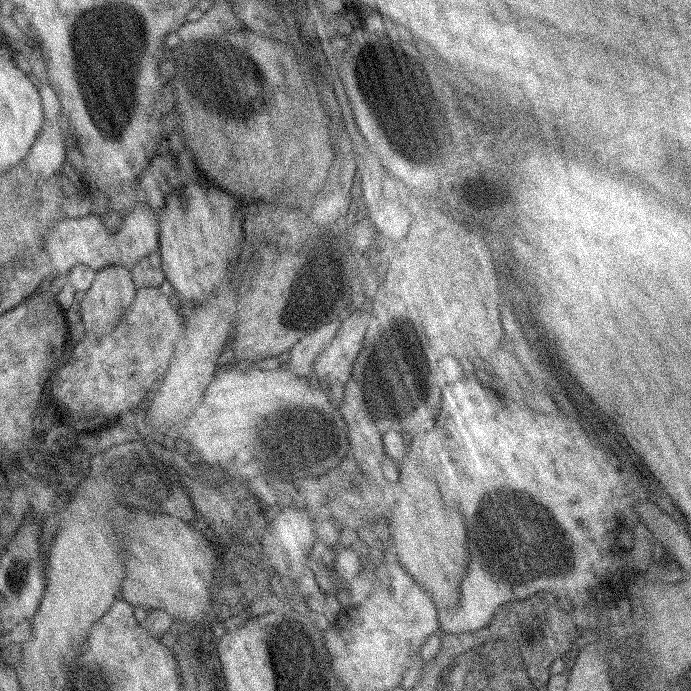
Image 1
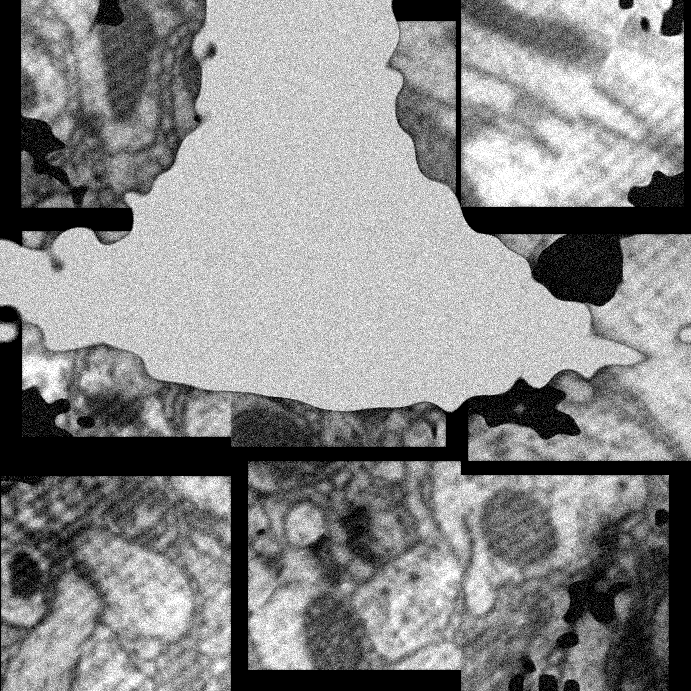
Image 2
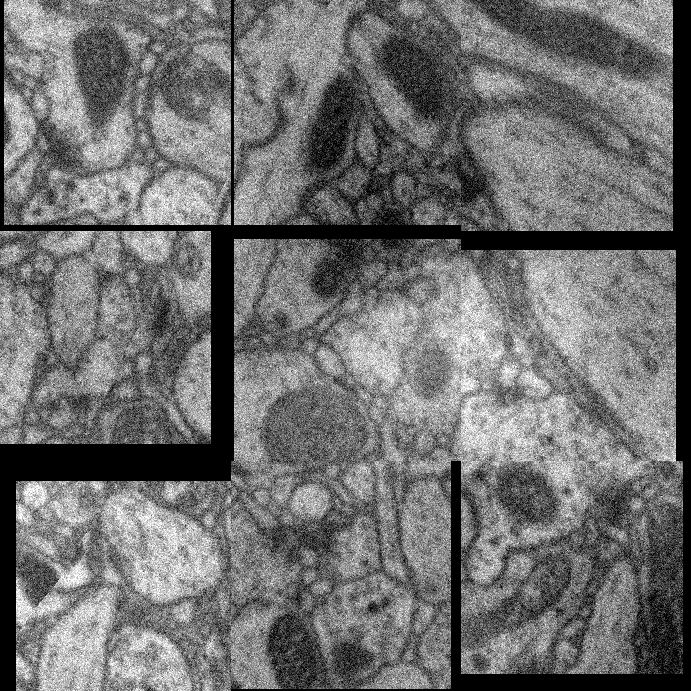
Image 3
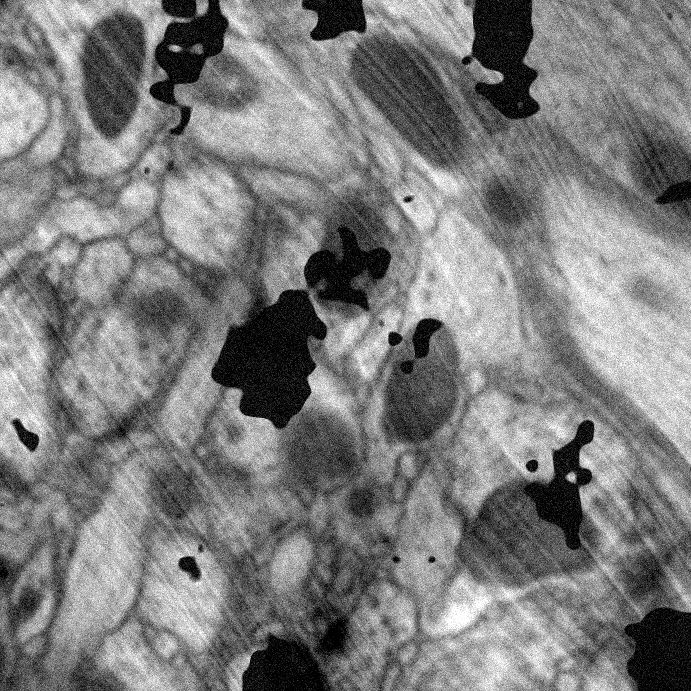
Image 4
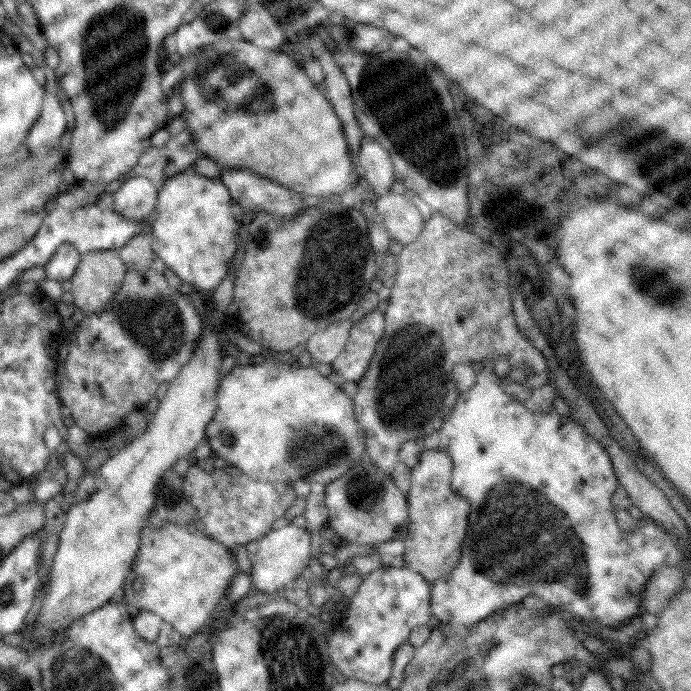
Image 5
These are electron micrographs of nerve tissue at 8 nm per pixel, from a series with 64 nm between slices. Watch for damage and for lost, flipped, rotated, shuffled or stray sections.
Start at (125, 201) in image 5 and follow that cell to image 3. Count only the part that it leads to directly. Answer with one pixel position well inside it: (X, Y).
(75, 239)

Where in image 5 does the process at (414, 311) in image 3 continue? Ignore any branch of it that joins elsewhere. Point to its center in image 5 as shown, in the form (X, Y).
(352, 365)

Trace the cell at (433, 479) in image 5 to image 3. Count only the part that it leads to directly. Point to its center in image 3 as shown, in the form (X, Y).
(436, 536)

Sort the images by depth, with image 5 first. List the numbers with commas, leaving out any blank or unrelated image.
5, 4, 1, 2, 3

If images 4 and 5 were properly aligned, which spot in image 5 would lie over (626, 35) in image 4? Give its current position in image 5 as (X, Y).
(636, 57)

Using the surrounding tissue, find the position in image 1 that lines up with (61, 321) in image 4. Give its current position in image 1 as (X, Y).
(64, 339)

